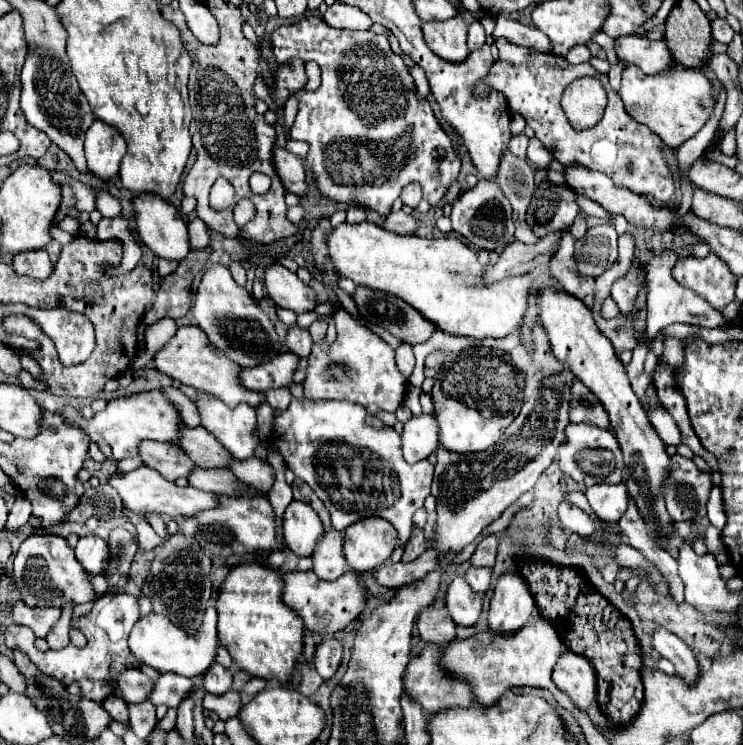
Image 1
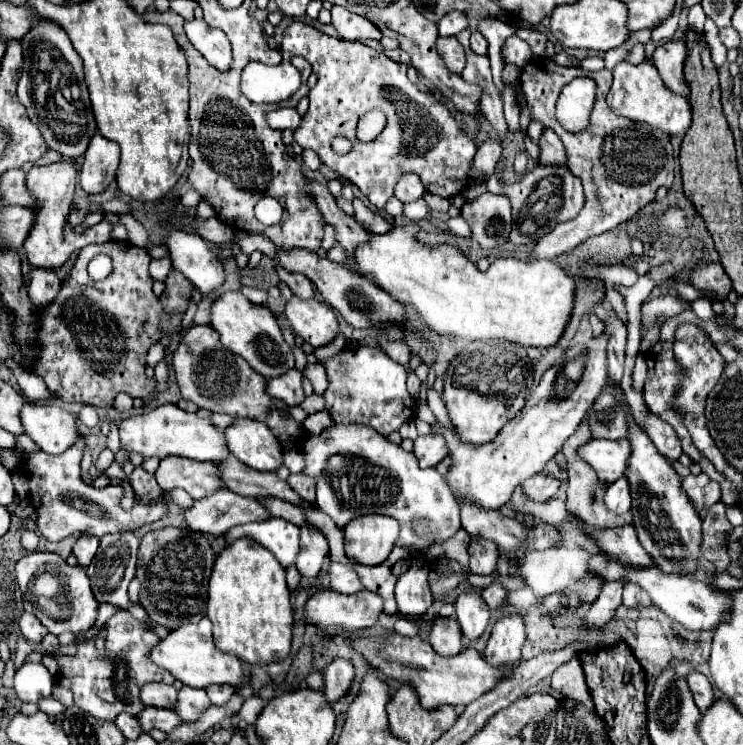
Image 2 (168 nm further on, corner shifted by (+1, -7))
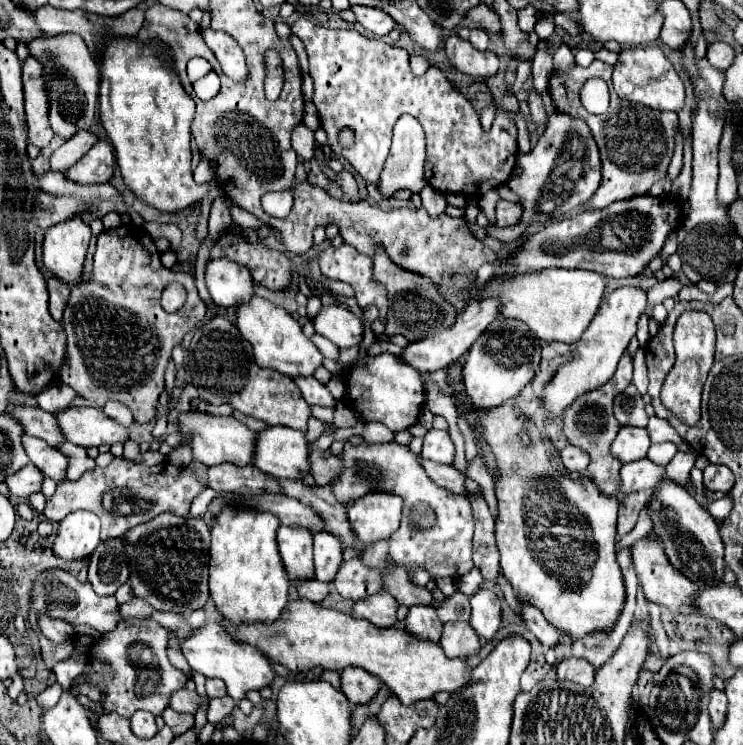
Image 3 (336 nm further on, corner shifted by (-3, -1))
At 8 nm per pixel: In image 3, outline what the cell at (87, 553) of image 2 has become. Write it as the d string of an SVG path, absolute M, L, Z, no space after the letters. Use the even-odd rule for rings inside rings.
M90 511L68 515L54 541L54 553L64 559L86 559L100 543L100 519Z

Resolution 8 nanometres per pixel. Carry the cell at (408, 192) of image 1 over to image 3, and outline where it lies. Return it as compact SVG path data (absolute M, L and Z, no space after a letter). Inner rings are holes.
M402 115L394 125L392 149L390 149L388 159L386 159L384 171L380 175L380 185L378 185L380 191L384 195L392 195L394 191L400 191L400 189L420 193L426 187L426 181L424 181L424 151L426 151L426 143L424 143L424 131L422 131L420 123L412 115Z

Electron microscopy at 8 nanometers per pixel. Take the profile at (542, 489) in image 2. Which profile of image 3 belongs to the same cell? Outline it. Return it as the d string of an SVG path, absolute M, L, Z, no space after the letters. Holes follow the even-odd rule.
M568 445L564 451L560 451L560 459L564 463L564 467L568 471L578 471L578 473L584 473L586 467L588 467L588 455L584 455L584 451Z

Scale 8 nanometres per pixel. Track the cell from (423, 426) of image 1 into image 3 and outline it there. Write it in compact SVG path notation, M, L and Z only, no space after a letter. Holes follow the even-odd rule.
M428 431L424 437L424 447L420 453L422 459L434 461L434 463L452 463L454 461L454 443L448 435L448 431Z

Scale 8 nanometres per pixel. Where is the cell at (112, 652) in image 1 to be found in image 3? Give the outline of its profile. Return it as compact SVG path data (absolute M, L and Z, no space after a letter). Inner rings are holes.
M122 617L114 631L94 641L92 655L84 665L84 675L88 677L86 683L102 689L104 711L130 717L138 709L160 715L168 707L168 695L184 687L188 679L180 669L170 665L166 657L166 637L166 629L154 619Z

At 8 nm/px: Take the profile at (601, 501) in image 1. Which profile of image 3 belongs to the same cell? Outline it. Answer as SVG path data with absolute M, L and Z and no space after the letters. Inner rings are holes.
M640 459L636 463L626 463L620 469L620 485L618 491L622 495L630 495L636 491L652 489L660 477L664 475L664 467L652 463L650 459Z

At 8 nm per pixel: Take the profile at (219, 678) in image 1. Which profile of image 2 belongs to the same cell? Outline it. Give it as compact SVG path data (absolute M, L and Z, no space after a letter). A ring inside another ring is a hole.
M208 685L206 693L212 705L224 705L234 695L234 689L230 685Z

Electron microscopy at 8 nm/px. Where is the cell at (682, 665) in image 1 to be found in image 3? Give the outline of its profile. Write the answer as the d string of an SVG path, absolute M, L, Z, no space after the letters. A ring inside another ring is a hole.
M712 689L710 691L710 703L708 703L708 711L710 711L710 719L712 719L712 727L716 729L722 721L724 721L724 711L726 711L726 695L720 689Z

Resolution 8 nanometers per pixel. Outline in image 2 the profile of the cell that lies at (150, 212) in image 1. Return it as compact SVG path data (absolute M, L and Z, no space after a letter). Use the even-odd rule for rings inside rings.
M174 229L168 231L166 245L170 247L172 267L204 295L214 293L224 283L224 267L202 237Z

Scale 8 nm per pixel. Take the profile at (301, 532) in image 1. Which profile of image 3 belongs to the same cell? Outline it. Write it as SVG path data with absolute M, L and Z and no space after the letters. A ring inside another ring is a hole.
M314 533L314 577L318 581L332 581L342 563L342 543L326 533Z

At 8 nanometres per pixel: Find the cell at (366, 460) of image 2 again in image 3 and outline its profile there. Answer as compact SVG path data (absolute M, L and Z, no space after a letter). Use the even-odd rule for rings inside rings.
M344 439L344 449L338 455L342 461L342 473L334 477L330 489L338 503L348 507L356 499L372 493L390 493L402 497L403 519L400 528L389 539L389 553L406 571L424 565L432 577L462 577L472 565L472 533L474 515L470 501L464 495L454 495L444 487L438 487L420 467L420 455L408 447L390 443L354 443Z

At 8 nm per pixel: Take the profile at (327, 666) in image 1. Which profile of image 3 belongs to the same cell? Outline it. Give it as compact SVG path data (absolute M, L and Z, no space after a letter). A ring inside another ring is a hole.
M346 667L340 673L340 691L350 703L368 703L378 693L378 689L380 681L360 667Z

